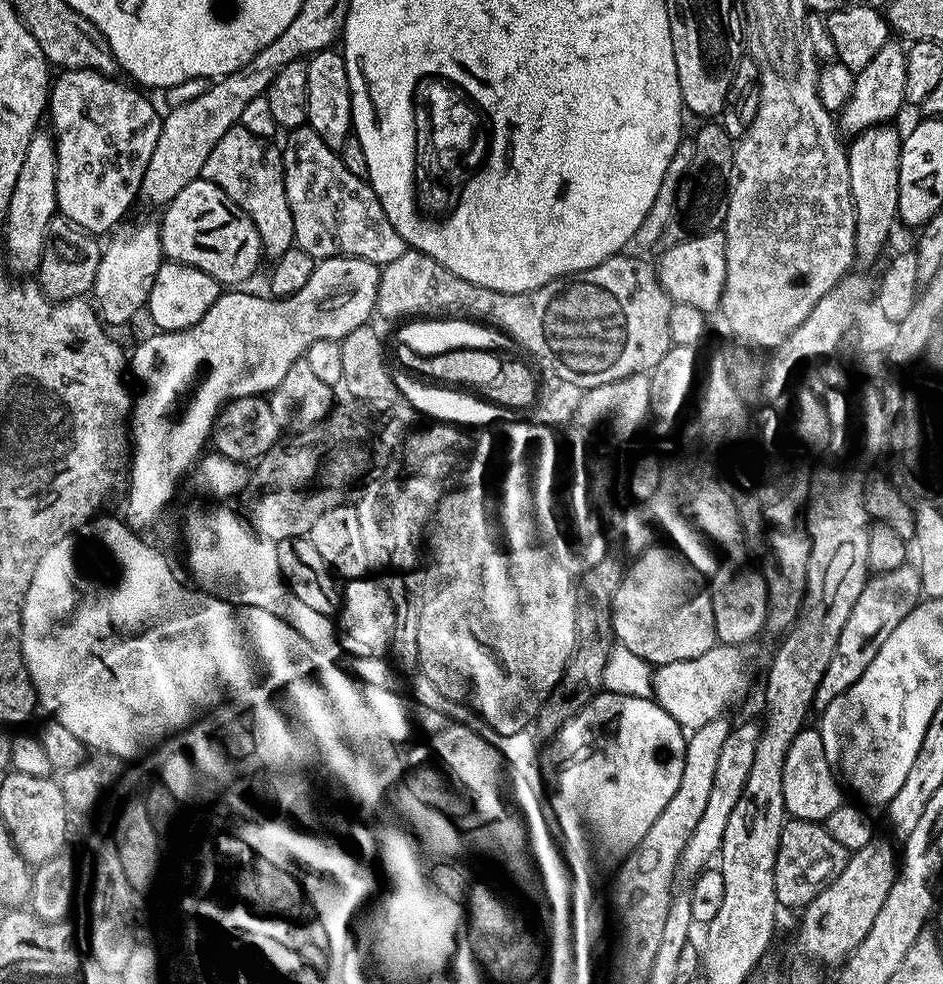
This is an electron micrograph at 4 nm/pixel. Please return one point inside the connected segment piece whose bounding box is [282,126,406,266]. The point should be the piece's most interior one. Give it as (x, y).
(336, 213)

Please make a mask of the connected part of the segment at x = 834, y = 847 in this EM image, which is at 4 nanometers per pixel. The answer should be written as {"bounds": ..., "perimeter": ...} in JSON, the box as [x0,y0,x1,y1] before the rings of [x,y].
{"bounds":[774,818,849,909],"perimeter":[[[795,818],[785,819],[774,872],[776,896],[781,905],[785,909],[803,909],[821,886],[827,885],[842,874],[848,865],[849,855],[849,849],[842,847],[823,823]]]}

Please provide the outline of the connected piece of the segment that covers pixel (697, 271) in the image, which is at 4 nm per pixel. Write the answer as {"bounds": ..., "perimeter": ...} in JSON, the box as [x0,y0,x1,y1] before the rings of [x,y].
{"bounds":[656,229,725,316],"perimeter":[[[716,229],[682,240],[659,255],[660,260],[656,262],[657,280],[675,303],[688,304],[705,316],[715,315],[719,311],[725,286],[725,240],[723,229]]]}

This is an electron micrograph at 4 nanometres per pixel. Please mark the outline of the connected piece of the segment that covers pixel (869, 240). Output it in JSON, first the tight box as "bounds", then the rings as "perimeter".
{"bounds":[847,123,902,264],"perimeter":[[[891,123],[875,124],[873,128],[859,133],[853,144],[847,145],[850,190],[856,207],[856,260],[872,264],[880,256],[892,227],[897,227],[898,217],[898,170],[900,169],[900,146],[902,132],[892,128]]]}

